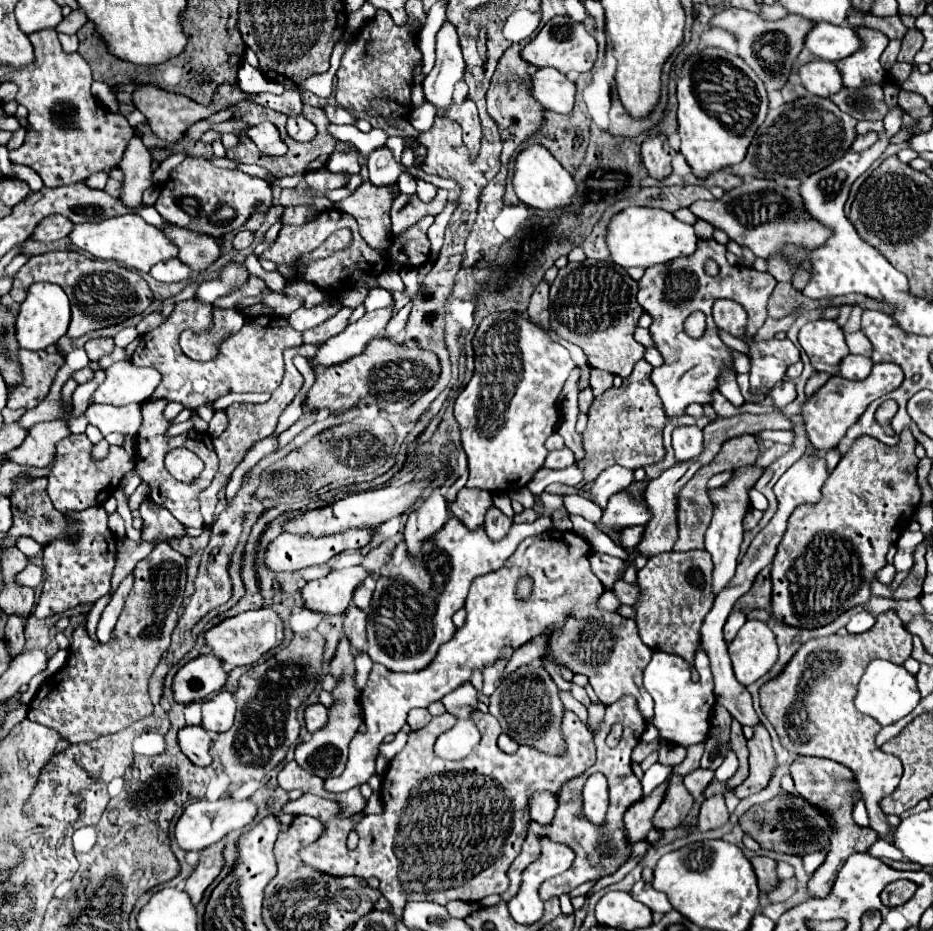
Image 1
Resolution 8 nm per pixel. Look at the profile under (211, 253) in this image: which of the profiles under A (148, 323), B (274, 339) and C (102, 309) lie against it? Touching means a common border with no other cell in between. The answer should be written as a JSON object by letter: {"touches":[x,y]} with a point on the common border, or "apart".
{"A":"apart","B":"apart","C":"apart"}

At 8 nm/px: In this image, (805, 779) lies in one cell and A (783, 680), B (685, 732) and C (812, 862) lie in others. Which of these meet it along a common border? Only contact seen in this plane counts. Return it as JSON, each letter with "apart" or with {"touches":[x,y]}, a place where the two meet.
{"A":{"touches":[839,763]},"B":"apart","C":{"touches":[823,860]}}

